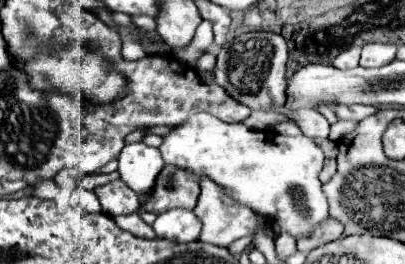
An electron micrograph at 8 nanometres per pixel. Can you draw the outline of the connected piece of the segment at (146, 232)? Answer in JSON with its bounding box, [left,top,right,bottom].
[113,212,155,238]

